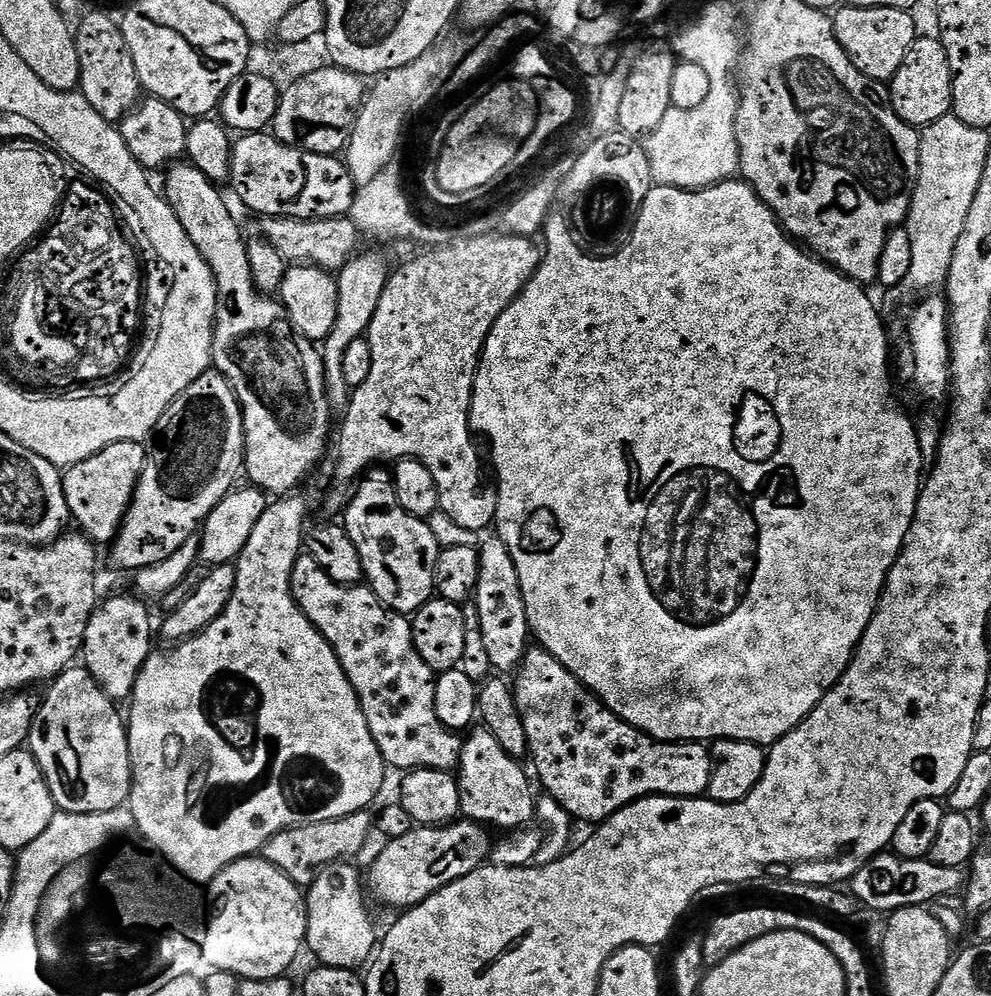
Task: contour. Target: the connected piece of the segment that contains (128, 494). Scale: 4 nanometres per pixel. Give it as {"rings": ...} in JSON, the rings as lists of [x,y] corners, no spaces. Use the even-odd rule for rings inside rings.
{"rings":[[[135,440],[114,442],[114,446],[106,446],[106,450],[86,458],[86,462],[78,462],[63,473],[69,513],[97,545],[111,545],[120,525],[124,523],[124,515],[132,505],[132,496],[136,493],[144,465],[148,462],[149,453],[146,448],[144,452],[144,447],[143,443]]]}

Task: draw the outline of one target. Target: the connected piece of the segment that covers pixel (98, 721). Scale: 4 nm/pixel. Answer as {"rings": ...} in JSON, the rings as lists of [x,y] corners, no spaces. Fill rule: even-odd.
{"rings":[[[72,666],[51,681],[48,697],[36,709],[36,721],[28,736],[30,751],[44,771],[44,781],[52,791],[57,809],[74,814],[109,812],[125,807],[132,794],[132,759],[128,745],[128,725],[120,717],[117,701],[104,692],[104,687],[83,666]]]}

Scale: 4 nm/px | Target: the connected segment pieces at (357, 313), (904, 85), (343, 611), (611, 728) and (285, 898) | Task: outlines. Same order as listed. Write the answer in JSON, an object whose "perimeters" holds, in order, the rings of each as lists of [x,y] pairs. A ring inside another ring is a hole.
{"perimeters":[[[[364,252],[353,255],[345,266],[338,272],[340,285],[340,298],[338,314],[334,330],[322,342],[322,359],[324,362],[324,375],[326,387],[333,401],[347,401],[350,396],[348,383],[344,380],[342,360],[350,344],[361,339],[367,333],[370,322],[374,318],[374,310],[378,310],[378,302],[382,298],[382,290],[386,290],[390,267],[376,252]]],[[[921,35],[912,43],[902,66],[898,66],[898,74],[890,81],[890,103],[898,118],[917,130],[927,128],[952,112],[952,71],[943,39]]],[[[301,554],[296,559],[292,596],[336,652],[360,699],[362,714],[366,714],[370,734],[385,765],[403,770],[455,769],[460,763],[462,740],[438,718],[434,706],[437,673],[414,646],[411,619],[388,609],[371,587],[334,582],[311,554]]],[[[539,646],[529,647],[528,651],[524,653],[524,660],[520,663],[518,673],[514,679],[516,679],[516,682],[514,681],[516,704],[521,714],[521,720],[525,724],[526,738],[528,739],[527,751],[530,753],[530,759],[532,758],[533,762],[536,763],[536,772],[540,775],[540,784],[544,787],[543,791],[547,795],[553,796],[566,809],[569,816],[575,818],[577,821],[606,821],[615,812],[625,808],[627,804],[633,804],[636,800],[641,800],[647,796],[691,796],[693,798],[700,798],[707,793],[712,781],[712,769],[714,767],[714,752],[707,743],[669,742],[666,740],[656,740],[653,736],[647,736],[645,732],[641,732],[633,724],[627,724],[623,718],[616,715],[615,712],[611,712],[600,697],[588,691],[584,683],[573,672],[568,670],[566,666],[562,666],[562,662],[558,662],[558,658],[554,658],[554,654],[550,654],[545,648]]],[[[259,855],[247,856],[244,860],[236,860],[230,866],[226,866],[226,870],[222,870],[222,874],[218,874],[216,879],[210,885],[212,891],[212,900],[210,896],[210,904],[216,909],[211,909],[210,915],[206,920],[206,927],[208,933],[204,939],[204,959],[215,971],[229,972],[235,976],[241,977],[245,980],[269,980],[270,978],[278,978],[285,975],[289,970],[288,967],[296,960],[296,955],[299,954],[300,948],[305,947],[308,939],[308,901],[305,893],[302,891],[300,885],[294,883],[290,878],[286,878],[286,874],[282,874],[282,870],[278,870],[278,866],[274,866],[270,862],[266,862]]]]}

